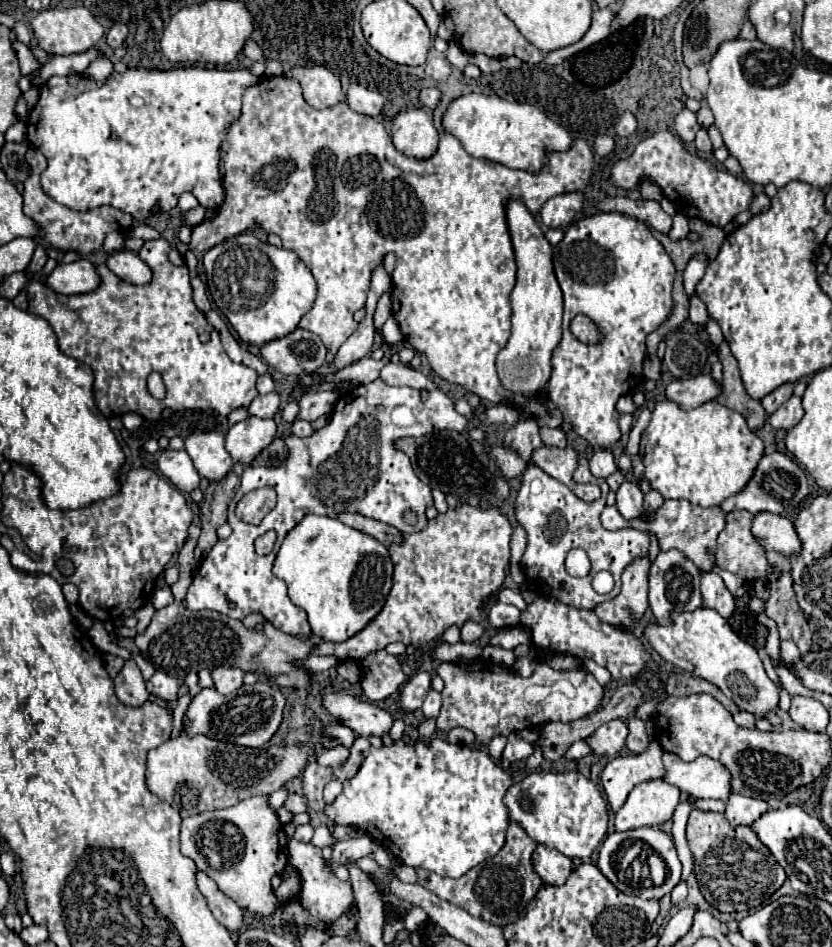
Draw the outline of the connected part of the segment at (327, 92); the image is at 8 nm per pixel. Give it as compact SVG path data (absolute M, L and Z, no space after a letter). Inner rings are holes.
M292 66L284 70L284 76L300 82L306 102L314 108L328 108L344 100L338 76L322 66Z

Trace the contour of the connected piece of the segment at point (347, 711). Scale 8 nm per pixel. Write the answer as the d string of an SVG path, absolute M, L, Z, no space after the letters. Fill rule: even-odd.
M326 686L320 692L320 704L340 722L352 728L356 734L368 736L384 736L392 726L392 716L378 708L372 702L354 698L336 686Z

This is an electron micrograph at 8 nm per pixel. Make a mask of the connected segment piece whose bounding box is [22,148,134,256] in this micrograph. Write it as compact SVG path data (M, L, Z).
M30 148L26 152L26 162L30 164L30 176L24 182L24 214L30 216L36 224L38 224L38 236L44 238L48 244L52 244L52 248L58 248L62 252L66 250L74 250L82 256L92 254L96 250L100 250L102 240L108 232L118 230L122 234L126 234L132 226L132 216L114 208L114 206L100 206L94 210L86 210L86 212L78 212L72 208L66 208L62 204L58 204L56 200L52 200L50 196L44 194L42 186L40 186L40 174L46 170L46 158L42 156L40 150Z

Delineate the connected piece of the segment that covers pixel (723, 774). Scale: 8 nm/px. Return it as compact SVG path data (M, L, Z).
M664 752L662 756L666 776L662 780L686 792L690 798L714 798L726 800L730 796L730 774L712 758L700 756L692 762L682 762L678 756Z

